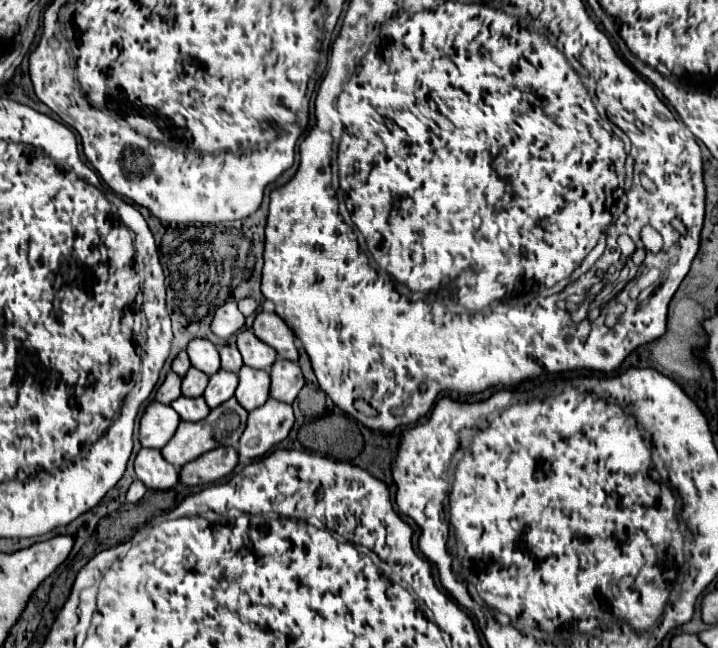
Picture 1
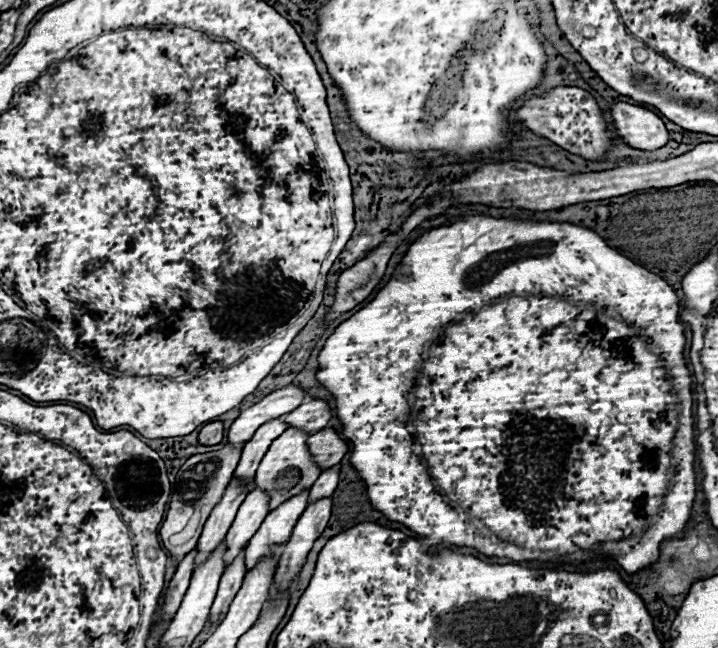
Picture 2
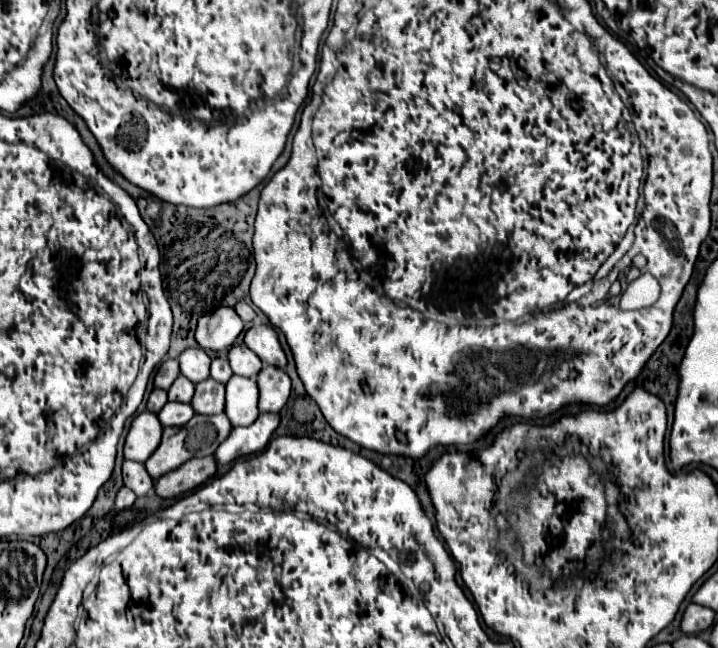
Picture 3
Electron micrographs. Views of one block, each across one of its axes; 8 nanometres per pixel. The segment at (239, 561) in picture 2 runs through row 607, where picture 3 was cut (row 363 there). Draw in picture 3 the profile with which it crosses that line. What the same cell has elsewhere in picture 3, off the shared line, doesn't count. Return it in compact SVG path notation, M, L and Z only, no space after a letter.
M216 356L212 360L212 370L210 370L210 376L222 384L226 384L232 376L232 370L230 370L230 364L228 364L228 358L224 356Z

